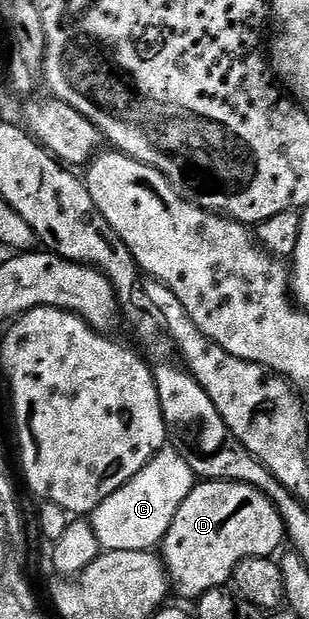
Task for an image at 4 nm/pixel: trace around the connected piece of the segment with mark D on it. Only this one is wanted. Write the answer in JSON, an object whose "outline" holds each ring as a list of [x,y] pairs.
{"outline":[[[202,480],[192,492],[188,492],[184,504],[180,504],[168,532],[162,537],[160,557],[173,593],[178,593],[182,598],[197,600],[210,590],[225,587],[233,579],[234,569],[236,564],[240,564],[240,560],[277,555],[278,545],[283,545],[285,536],[286,526],[268,496],[248,484]]]}

